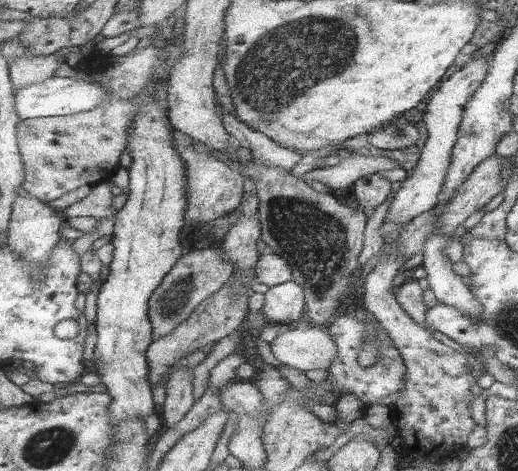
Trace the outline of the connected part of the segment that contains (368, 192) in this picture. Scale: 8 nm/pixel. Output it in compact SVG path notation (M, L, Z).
M371 174L362 177L354 183L353 197L359 207L373 208L385 203L391 197L391 181L380 174Z

